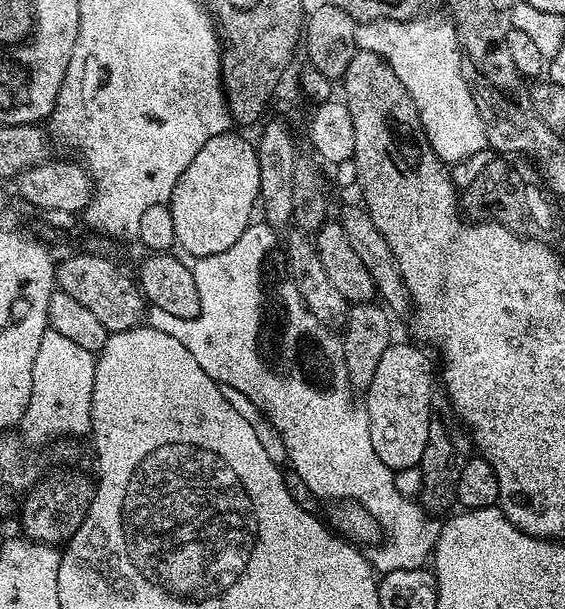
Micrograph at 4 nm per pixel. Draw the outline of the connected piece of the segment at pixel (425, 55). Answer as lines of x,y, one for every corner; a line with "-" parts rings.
426,18
405,19
403,23
397,23
391,19
376,23
358,23
354,28
354,45
359,51
376,53
390,66
392,73
400,77
412,101
416,101
416,109
424,133
443,164
462,163
465,159
480,154
482,150
487,150
485,133
482,127
476,125
472,93
469,92
469,87
461,75
461,50
457,45
452,23
445,18
444,20

